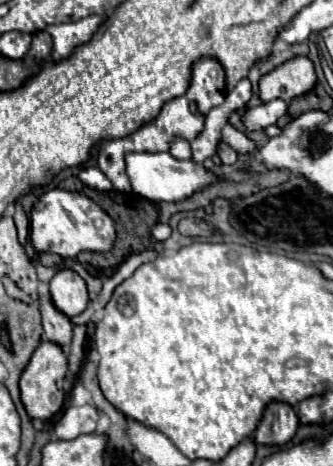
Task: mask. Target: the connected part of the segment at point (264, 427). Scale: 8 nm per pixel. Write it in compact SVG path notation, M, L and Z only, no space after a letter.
M269 403L253 435L253 441L257 445L269 445L269 447L287 445L295 437L297 427L299 427L299 421L291 405Z

